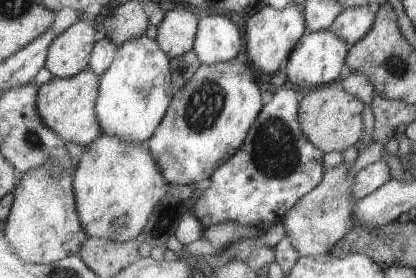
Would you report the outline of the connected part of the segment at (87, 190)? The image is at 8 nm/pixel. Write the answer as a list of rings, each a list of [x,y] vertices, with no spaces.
[[[103,133],[94,143],[83,147],[75,176],[79,217],[85,231],[91,238],[135,240],[169,186],[145,143],[126,142],[119,136]]]

